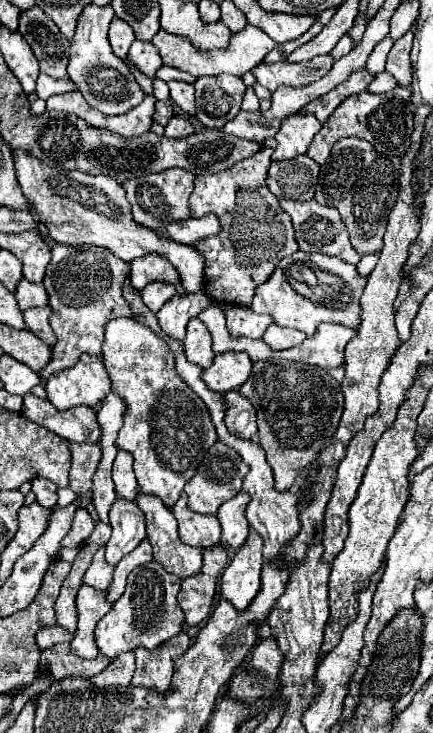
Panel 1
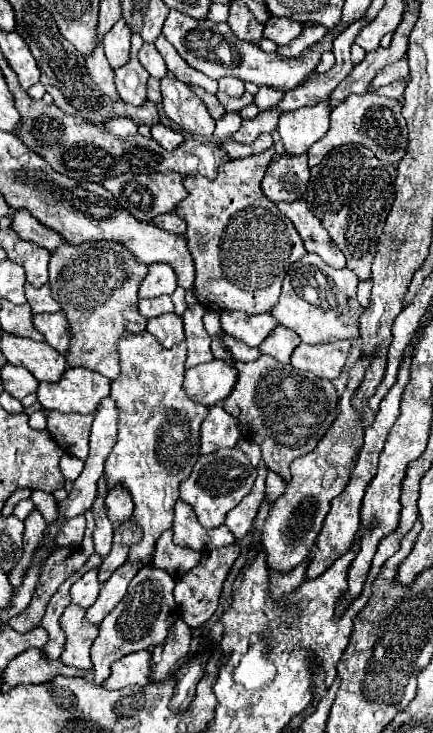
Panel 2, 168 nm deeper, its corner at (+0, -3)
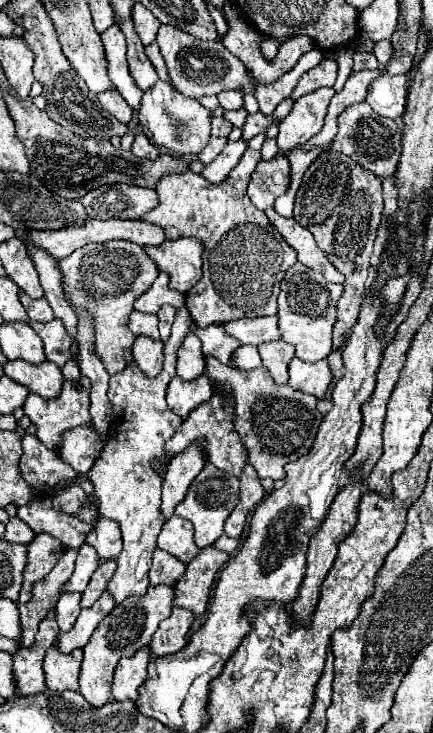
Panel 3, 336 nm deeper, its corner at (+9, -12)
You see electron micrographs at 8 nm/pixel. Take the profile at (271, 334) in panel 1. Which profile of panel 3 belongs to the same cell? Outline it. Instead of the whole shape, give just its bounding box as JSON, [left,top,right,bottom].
[259,340,295,384]

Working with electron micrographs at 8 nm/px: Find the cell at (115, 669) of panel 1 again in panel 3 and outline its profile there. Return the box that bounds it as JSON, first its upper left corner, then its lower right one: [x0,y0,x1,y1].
[111,648,149,700]

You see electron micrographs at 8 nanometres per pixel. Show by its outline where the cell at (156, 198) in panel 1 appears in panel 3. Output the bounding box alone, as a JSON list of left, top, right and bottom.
[81,184,159,220]

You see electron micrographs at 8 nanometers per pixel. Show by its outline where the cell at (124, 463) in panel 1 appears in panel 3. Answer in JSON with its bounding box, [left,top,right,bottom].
[87,516,121,560]

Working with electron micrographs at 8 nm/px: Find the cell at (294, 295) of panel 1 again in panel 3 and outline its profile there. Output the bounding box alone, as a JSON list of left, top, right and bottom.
[279,264,343,362]

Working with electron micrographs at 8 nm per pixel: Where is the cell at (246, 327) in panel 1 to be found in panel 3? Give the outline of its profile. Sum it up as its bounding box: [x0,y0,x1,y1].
[223,316,281,346]

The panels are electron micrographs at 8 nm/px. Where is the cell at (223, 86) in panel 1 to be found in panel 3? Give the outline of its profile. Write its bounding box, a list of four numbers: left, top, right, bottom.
[217,90,243,110]

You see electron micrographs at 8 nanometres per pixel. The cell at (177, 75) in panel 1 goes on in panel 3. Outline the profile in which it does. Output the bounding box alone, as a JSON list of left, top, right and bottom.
[211,116,231,136]

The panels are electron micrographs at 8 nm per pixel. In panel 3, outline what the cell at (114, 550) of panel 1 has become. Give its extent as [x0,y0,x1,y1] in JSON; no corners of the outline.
[81,560,117,608]

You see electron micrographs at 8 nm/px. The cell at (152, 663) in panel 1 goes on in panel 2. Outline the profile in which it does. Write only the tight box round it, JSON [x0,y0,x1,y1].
[152,619,192,681]

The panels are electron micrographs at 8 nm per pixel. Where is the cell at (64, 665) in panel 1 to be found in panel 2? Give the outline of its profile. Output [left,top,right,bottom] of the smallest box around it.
[2,647,90,687]

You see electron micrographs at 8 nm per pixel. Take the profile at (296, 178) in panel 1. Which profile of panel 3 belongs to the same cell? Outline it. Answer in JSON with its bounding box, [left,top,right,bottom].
[247,154,291,210]

